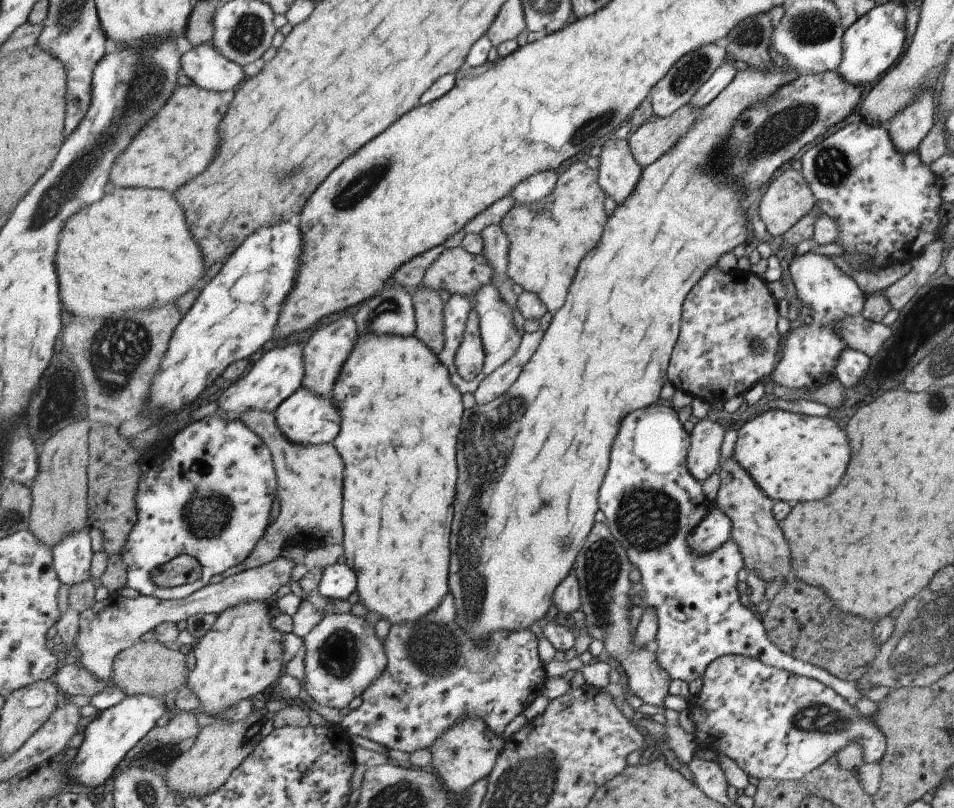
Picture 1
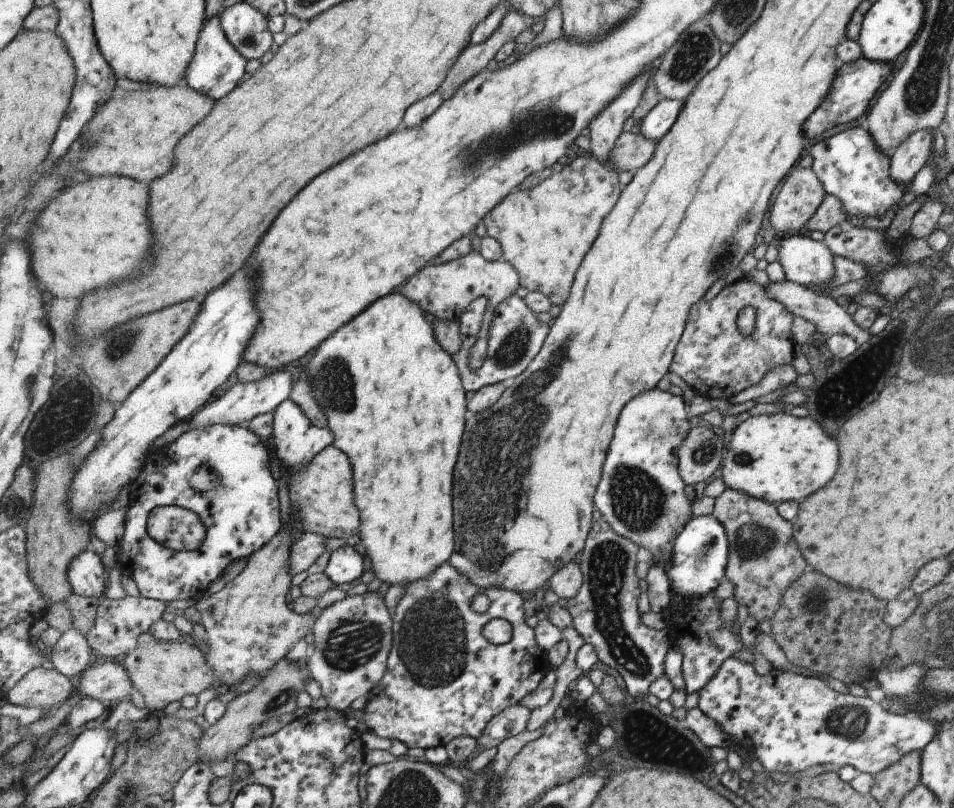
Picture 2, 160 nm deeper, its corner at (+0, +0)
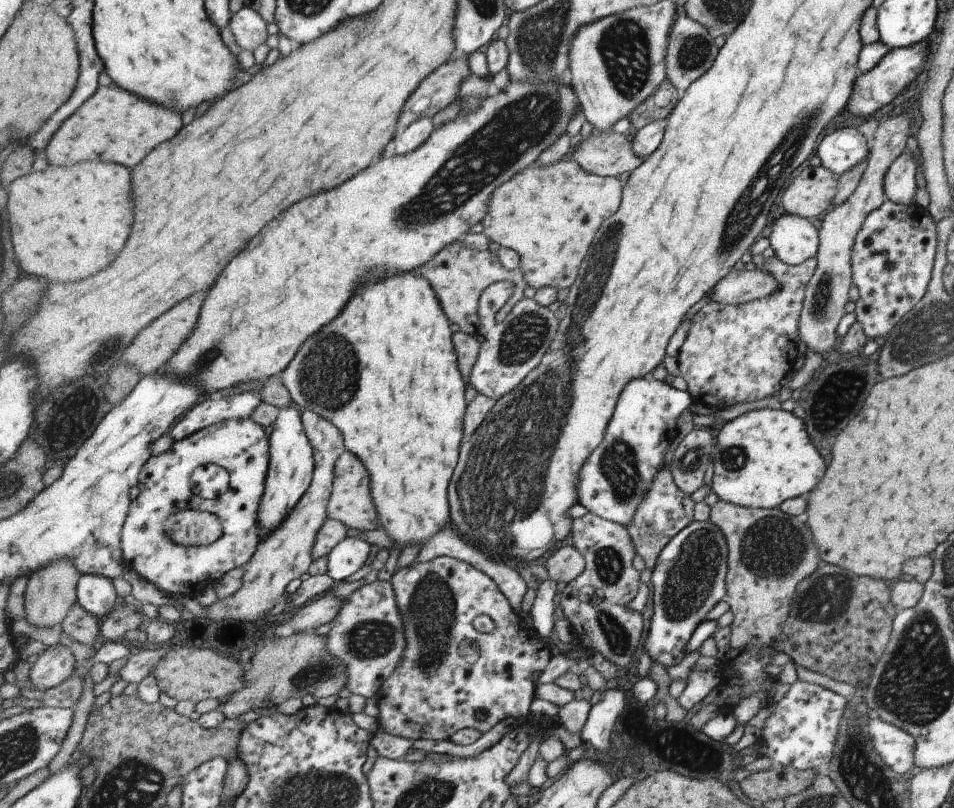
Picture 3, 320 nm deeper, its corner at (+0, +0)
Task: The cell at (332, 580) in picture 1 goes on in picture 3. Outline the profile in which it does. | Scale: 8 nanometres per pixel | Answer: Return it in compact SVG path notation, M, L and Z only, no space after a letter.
M347 537L328 557L328 575L335 581L345 582L367 565L371 545L358 537Z

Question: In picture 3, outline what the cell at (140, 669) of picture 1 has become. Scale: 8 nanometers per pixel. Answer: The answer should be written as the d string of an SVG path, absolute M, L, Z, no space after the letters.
M171 647L165 651L165 656L159 664L151 670L160 692L167 694L177 701L190 700L194 703L213 698L227 698L245 688L247 670L241 668L240 663L231 656L221 656L213 650L203 648Z

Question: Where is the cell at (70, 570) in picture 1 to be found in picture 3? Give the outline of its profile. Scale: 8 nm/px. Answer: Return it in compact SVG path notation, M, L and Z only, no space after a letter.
M83 574L78 583L78 604L89 614L103 620L120 604L120 600L109 578L99 574Z

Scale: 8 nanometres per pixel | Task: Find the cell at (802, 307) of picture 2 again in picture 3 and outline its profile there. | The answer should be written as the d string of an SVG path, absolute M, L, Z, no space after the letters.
M759 268L754 270L731 270L725 278L721 278L713 290L711 290L710 303L721 305L741 305L753 300L767 298L782 290L781 280L779 284L768 272Z

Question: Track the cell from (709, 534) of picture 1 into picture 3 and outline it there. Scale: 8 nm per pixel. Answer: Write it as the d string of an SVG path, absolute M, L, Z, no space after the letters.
M695 521L689 522L678 536L675 536L661 555L657 562L657 566L652 574L653 584L653 601L654 613L652 616L652 623L648 632L647 653L649 657L657 664L661 664L665 668L671 668L683 662L685 654L687 654L687 642L691 638L691 634L697 624L705 618L705 614L723 598L725 594L725 570L727 570L727 546L726 538L719 531L717 526L714 526L710 521Z

